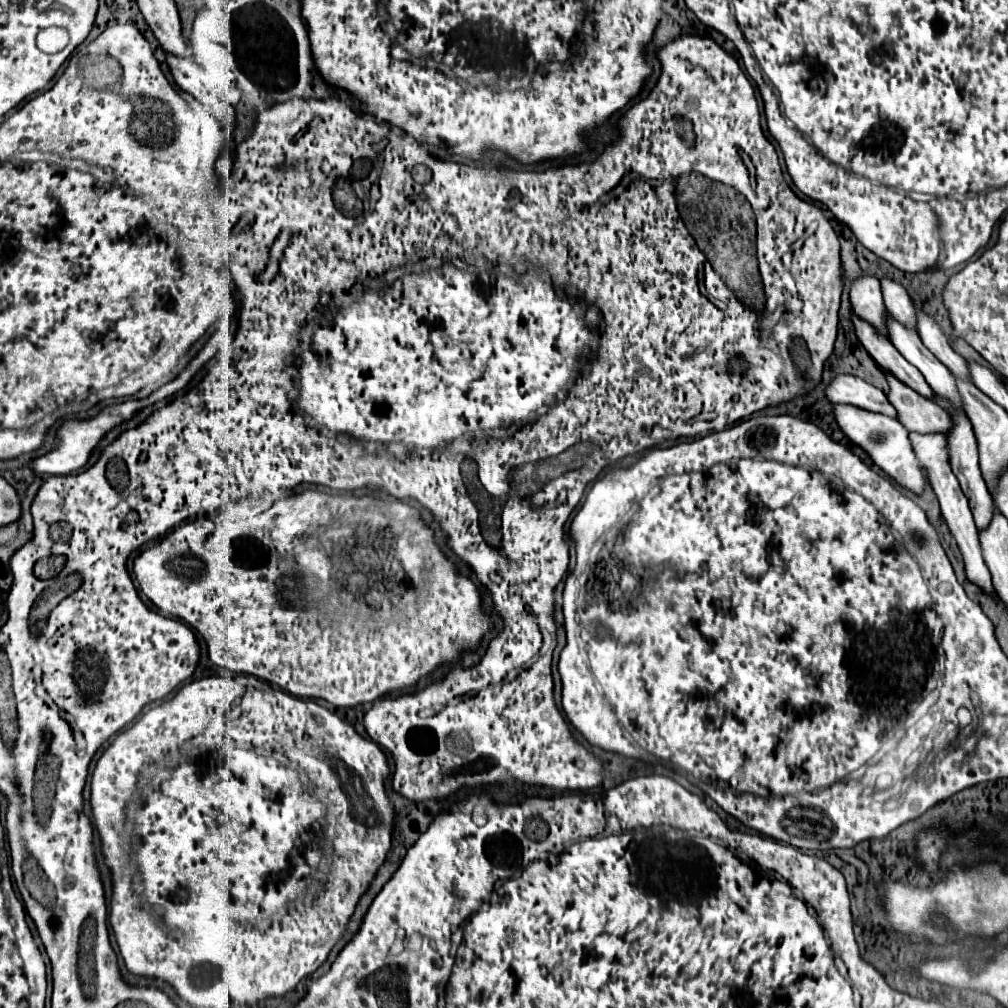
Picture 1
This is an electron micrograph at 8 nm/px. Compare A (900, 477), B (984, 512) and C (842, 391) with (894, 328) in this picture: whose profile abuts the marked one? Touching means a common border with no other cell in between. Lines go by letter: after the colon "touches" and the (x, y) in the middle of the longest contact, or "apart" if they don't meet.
A: apart
B: touches (944, 396)
C: apart

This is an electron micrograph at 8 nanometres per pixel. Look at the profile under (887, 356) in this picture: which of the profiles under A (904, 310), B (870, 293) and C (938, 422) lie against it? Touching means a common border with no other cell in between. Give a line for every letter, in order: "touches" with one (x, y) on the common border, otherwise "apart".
A: apart
B: touches (870, 324)
C: touches (904, 382)

